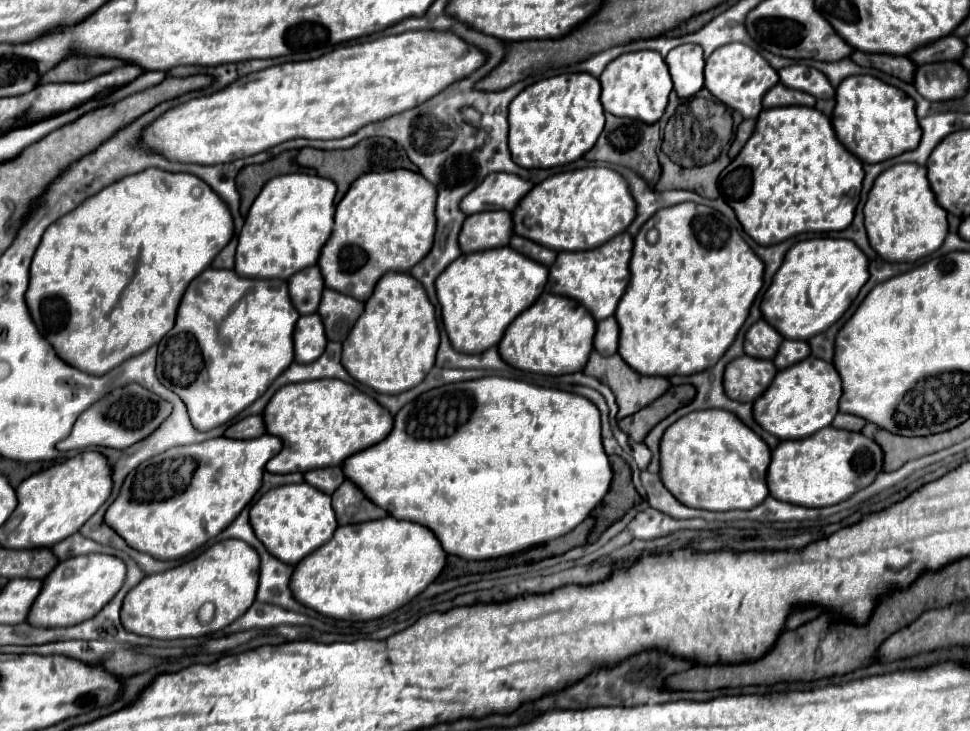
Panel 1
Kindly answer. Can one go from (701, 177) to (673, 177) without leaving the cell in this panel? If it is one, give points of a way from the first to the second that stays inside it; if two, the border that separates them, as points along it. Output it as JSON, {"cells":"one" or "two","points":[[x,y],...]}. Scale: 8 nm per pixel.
{"cells":"one","points":[[687,179]]}

